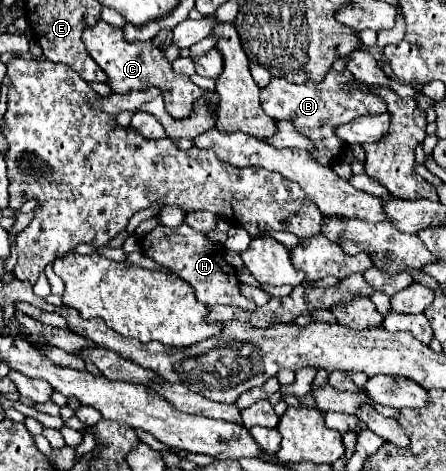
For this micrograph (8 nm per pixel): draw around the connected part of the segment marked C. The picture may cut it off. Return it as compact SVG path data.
M98 20L96 26L88 26L82 34L82 40L86 44L88 54L108 74L106 84L120 94L126 94L130 90L148 90L148 88L156 86L162 90L164 102L166 102L166 112L172 118L186 118L192 112L194 100L198 100L202 96L212 104L212 108L216 108L216 104L218 104L216 92L204 92L196 84L192 84L188 76L174 74L170 62L164 60L162 50L154 48L150 40L148 42L126 42L122 36L122 30L104 20Z

